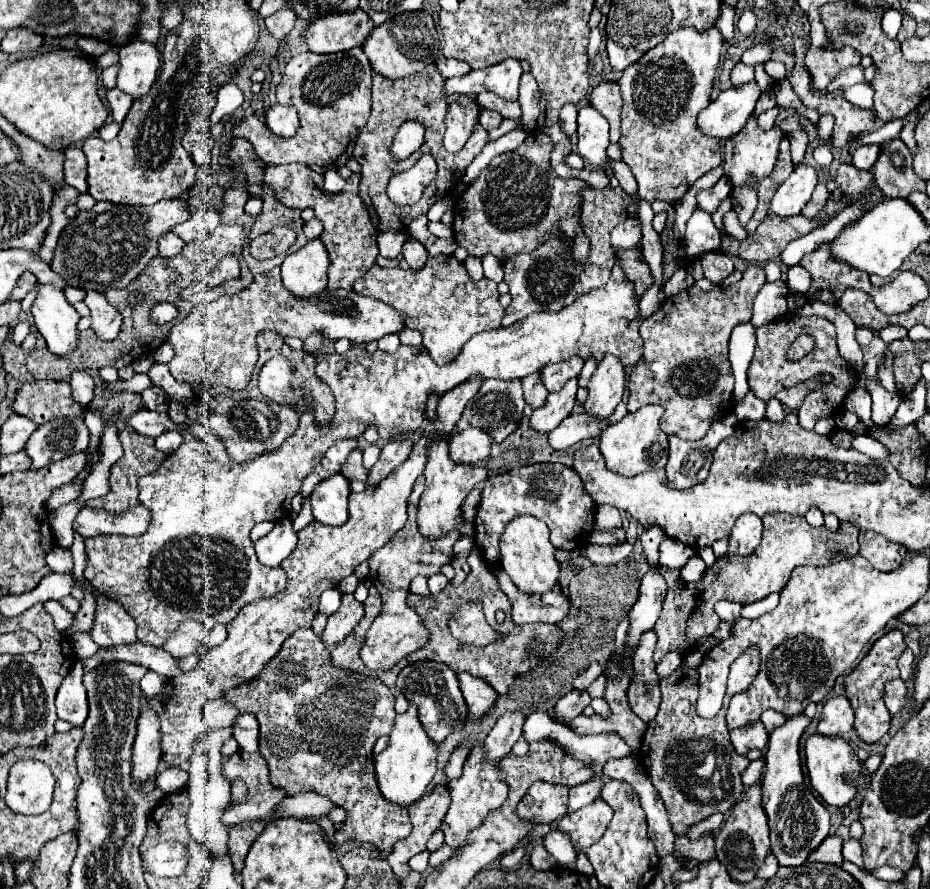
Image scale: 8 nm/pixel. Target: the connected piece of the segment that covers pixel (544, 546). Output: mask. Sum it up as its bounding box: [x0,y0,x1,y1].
[500,515,558,593]

